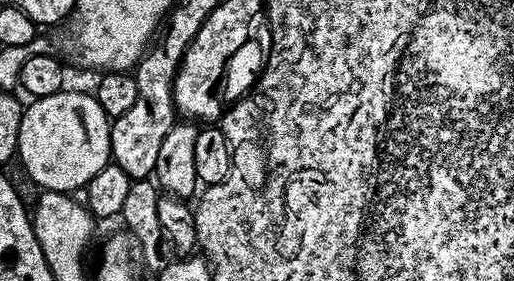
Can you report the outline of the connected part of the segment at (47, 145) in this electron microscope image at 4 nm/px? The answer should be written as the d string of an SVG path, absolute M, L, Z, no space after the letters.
M70 90L49 94L40 100L32 99L30 103L24 107L19 131L17 160L23 163L20 164L22 171L27 172L40 189L48 192L75 194L78 188L79 191L86 189L87 183L111 160L111 120L107 112L94 95Z

